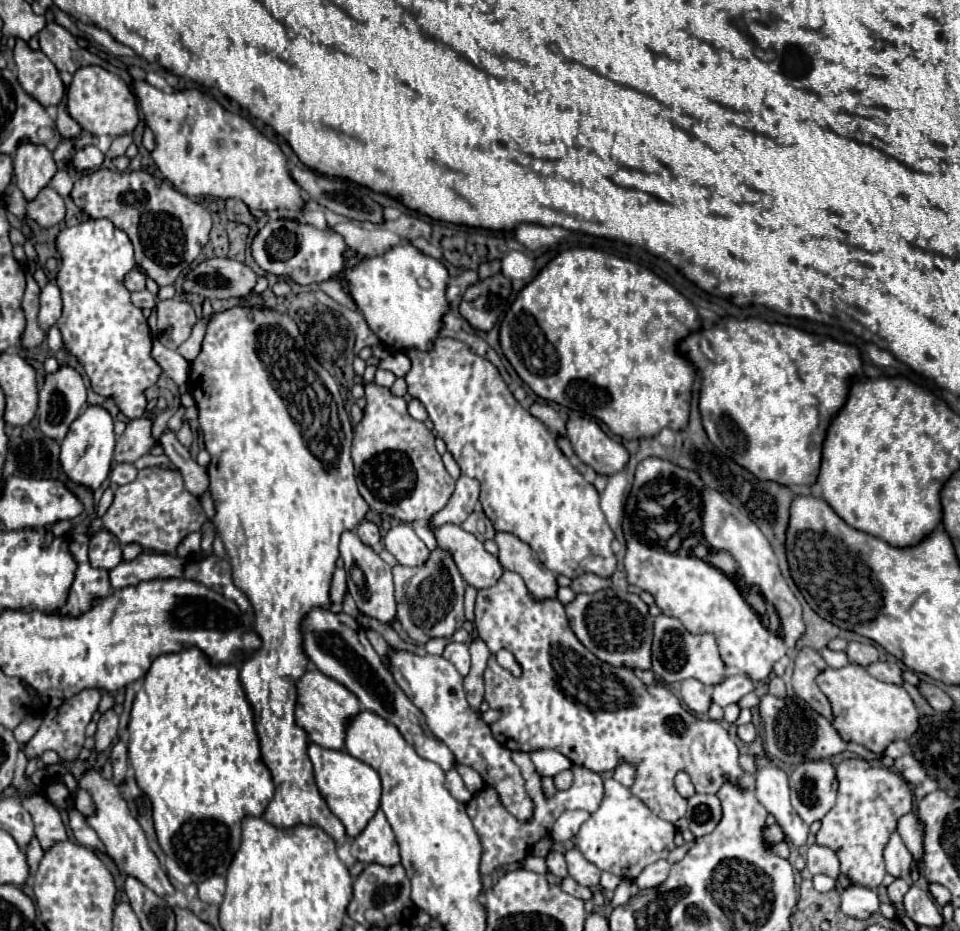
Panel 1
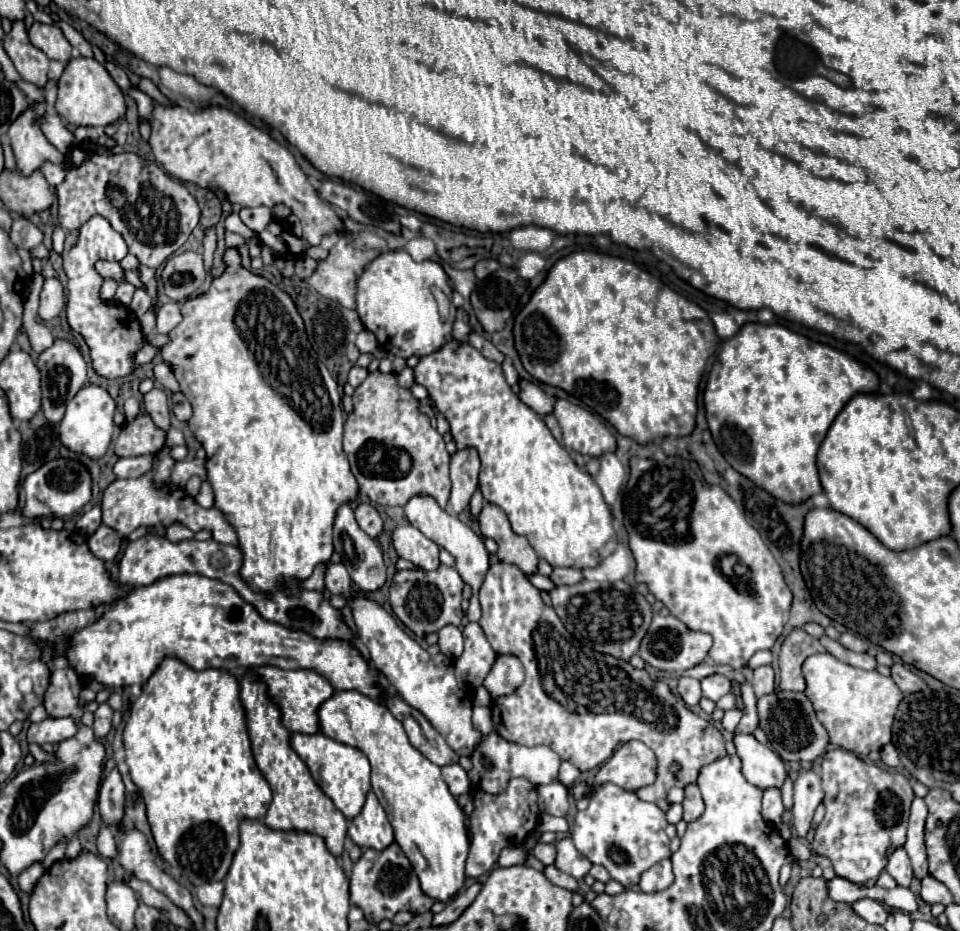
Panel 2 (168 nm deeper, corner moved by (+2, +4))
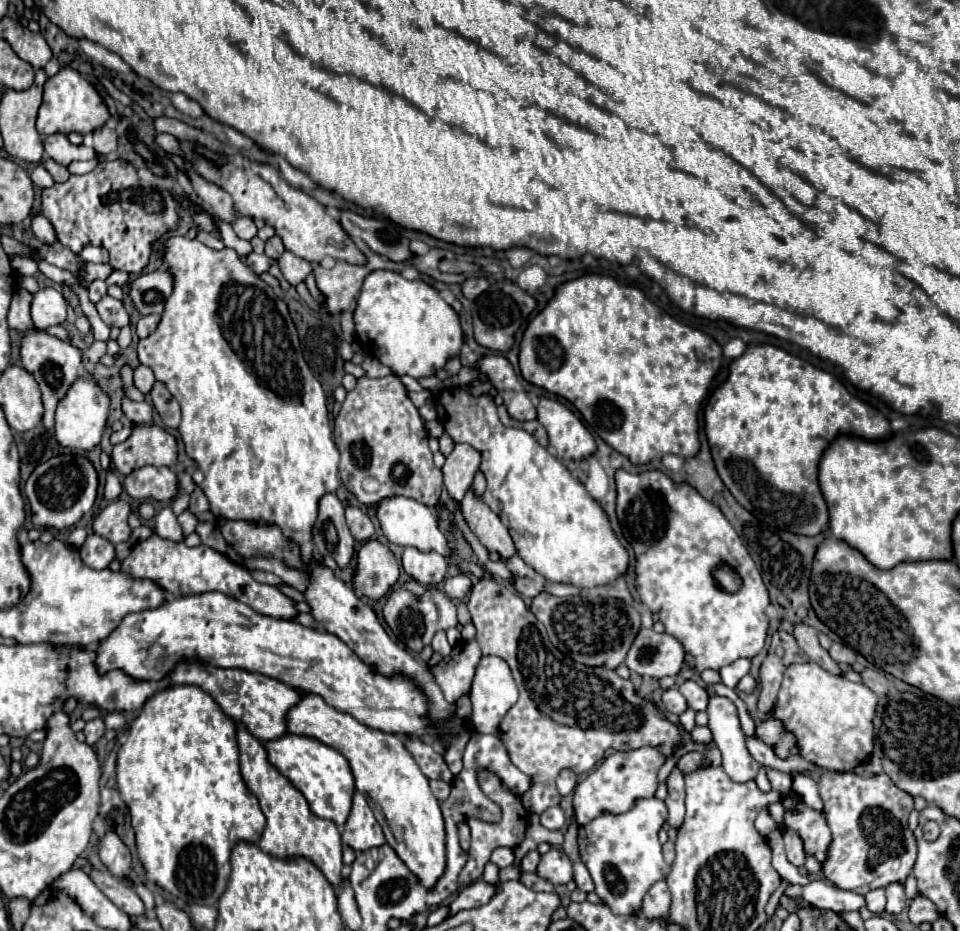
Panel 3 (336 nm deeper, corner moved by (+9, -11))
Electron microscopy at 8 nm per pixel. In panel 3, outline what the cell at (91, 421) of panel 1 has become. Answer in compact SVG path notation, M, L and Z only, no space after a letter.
M91 375L77 377L75 383L69 387L65 399L61 399L57 403L57 411L55 411L55 437L57 437L57 441L65 447L85 449L85 451L99 445L103 429L107 425L109 403L111 401L109 401L107 393L101 389L99 383L93 381Z

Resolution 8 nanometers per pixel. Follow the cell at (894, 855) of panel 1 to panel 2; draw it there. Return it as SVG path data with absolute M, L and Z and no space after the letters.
M896 848L896 850L888 856L886 872L888 872L900 886L910 886L914 874L912 874L910 858L908 858L908 854L906 854L904 848Z

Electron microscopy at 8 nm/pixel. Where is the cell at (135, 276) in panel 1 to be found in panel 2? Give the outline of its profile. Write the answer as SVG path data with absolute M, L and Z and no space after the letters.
M106 260L98 262L98 274L100 274L102 278L114 280L114 282L118 282L118 284L124 282L124 268L122 268L118 262L106 262Z

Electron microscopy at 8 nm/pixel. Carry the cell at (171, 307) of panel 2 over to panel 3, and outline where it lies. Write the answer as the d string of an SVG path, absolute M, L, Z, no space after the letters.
M145 315L145 317L141 317L139 321L137 321L137 335L143 339L143 337L147 337L151 331L155 331L155 327L157 327L157 323L159 323L159 315Z

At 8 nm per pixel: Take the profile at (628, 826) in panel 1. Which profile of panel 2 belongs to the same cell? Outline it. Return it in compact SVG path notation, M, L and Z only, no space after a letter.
M602 784L594 792L588 808L574 818L572 840L578 852L582 852L592 864L604 866L614 880L626 888L638 884L640 874L656 862L670 858L670 838L664 828L668 826L662 810L646 810L646 804L630 790L616 784Z

